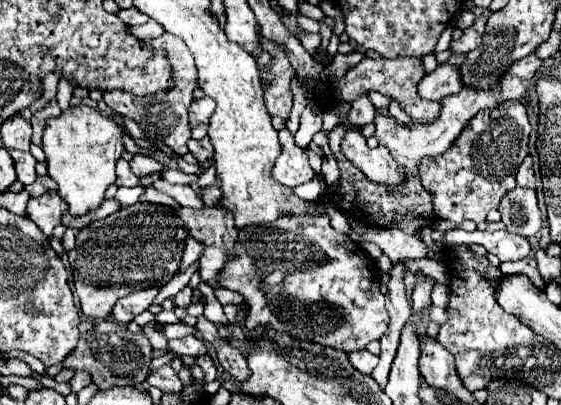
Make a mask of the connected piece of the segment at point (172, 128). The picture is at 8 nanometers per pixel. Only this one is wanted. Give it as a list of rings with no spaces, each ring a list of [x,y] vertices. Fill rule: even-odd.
[[[163,33],[163,37],[157,37],[157,39],[151,39],[145,43],[153,45],[153,49],[165,49],[165,53],[169,53],[169,59],[173,61],[173,71],[175,71],[173,75],[177,77],[175,89],[171,89],[169,93],[155,93],[153,97],[141,97],[141,99],[133,97],[131,93],[115,89],[109,93],[103,93],[103,101],[113,111],[135,119],[149,137],[157,137],[157,139],[165,141],[175,153],[185,155],[187,153],[187,141],[191,139],[189,105],[193,103],[193,91],[197,89],[197,67],[195,67],[193,55],[189,53],[189,49],[185,49],[185,43],[173,33]]]

